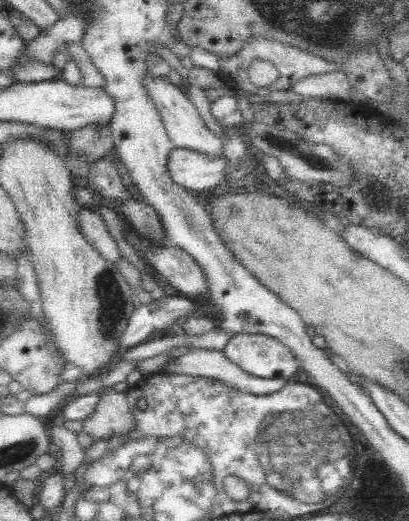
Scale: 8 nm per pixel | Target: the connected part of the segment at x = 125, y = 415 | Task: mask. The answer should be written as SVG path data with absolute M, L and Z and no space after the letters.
M115 390L101 391L100 402L94 412L84 418L83 432L92 439L109 440L134 430L134 415L130 412L124 393Z

